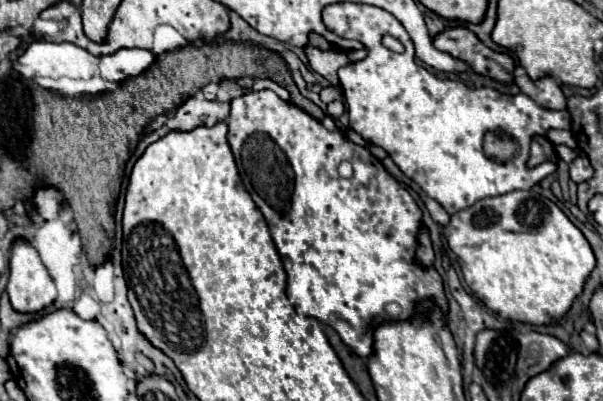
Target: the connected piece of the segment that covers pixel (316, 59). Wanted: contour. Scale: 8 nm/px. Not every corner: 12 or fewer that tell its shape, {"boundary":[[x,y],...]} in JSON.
{"boundary":[[306,51],[310,67],[340,87],[336,71],[350,63],[344,51]]}

